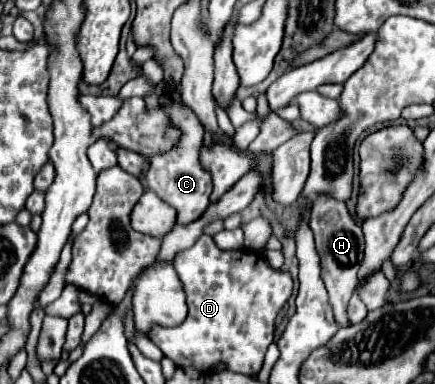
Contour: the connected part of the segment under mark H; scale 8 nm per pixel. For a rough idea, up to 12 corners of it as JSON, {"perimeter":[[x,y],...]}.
{"perimeter":[[318,196],[310,228],[336,322],[350,326],[364,236],[344,202]]}

